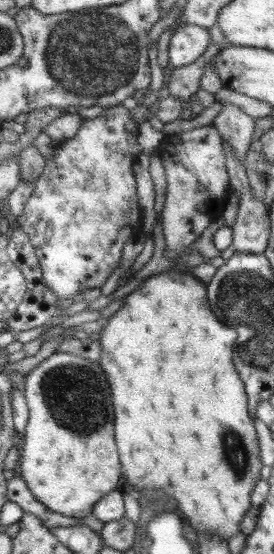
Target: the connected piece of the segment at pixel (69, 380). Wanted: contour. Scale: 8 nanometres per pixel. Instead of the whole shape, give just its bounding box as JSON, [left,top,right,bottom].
[19,352,121,524]

